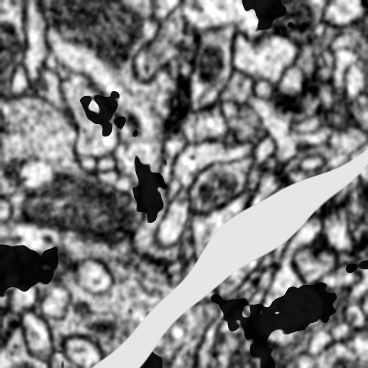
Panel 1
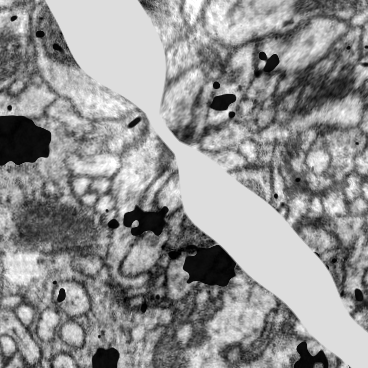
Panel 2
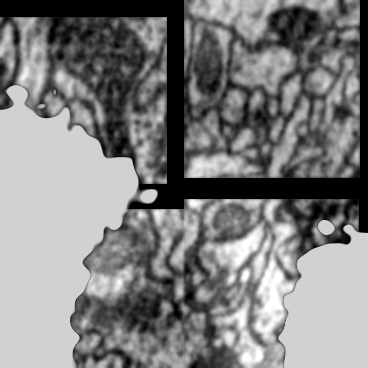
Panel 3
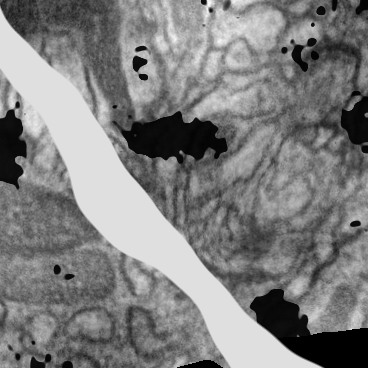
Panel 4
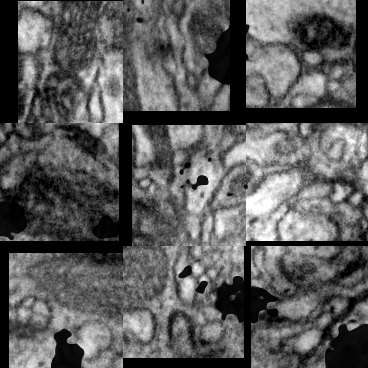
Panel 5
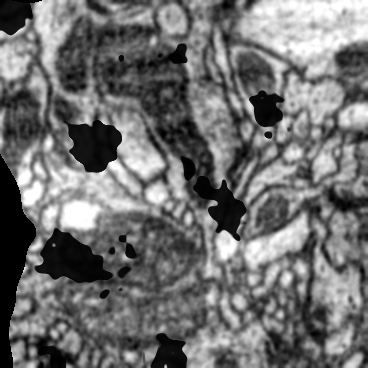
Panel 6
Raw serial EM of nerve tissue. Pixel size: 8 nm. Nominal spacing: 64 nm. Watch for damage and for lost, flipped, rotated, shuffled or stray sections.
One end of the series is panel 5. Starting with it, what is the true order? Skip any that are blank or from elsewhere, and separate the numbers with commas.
5, 4, 6, 3, 1, 2

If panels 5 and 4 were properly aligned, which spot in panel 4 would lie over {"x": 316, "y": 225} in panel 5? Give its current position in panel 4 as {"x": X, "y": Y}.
{"x": 295, "y": 177}

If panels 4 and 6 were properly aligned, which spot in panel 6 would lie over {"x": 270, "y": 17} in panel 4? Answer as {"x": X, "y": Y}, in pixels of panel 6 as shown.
{"x": 333, "y": 95}

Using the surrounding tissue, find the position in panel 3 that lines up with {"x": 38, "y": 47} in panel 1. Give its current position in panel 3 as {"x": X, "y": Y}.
{"x": 32, "y": 72}

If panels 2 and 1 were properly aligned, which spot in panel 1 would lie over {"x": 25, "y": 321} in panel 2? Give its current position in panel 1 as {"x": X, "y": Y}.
{"x": 27, "y": 297}

